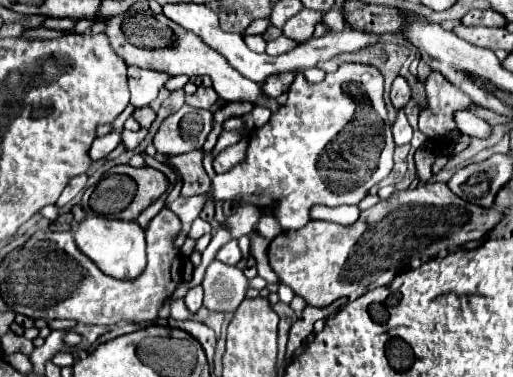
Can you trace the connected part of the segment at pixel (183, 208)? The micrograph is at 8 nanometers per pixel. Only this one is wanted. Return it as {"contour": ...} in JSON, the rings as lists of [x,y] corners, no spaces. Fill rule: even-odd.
{"contour":[[[195,195],[195,197],[177,197],[173,203],[167,203],[167,207],[171,211],[175,211],[179,215],[181,223],[183,223],[183,229],[181,229],[177,241],[175,241],[177,247],[183,245],[183,241],[185,241],[185,237],[189,233],[191,223],[201,215],[201,211],[205,207],[205,199],[207,199],[207,195]]]}

